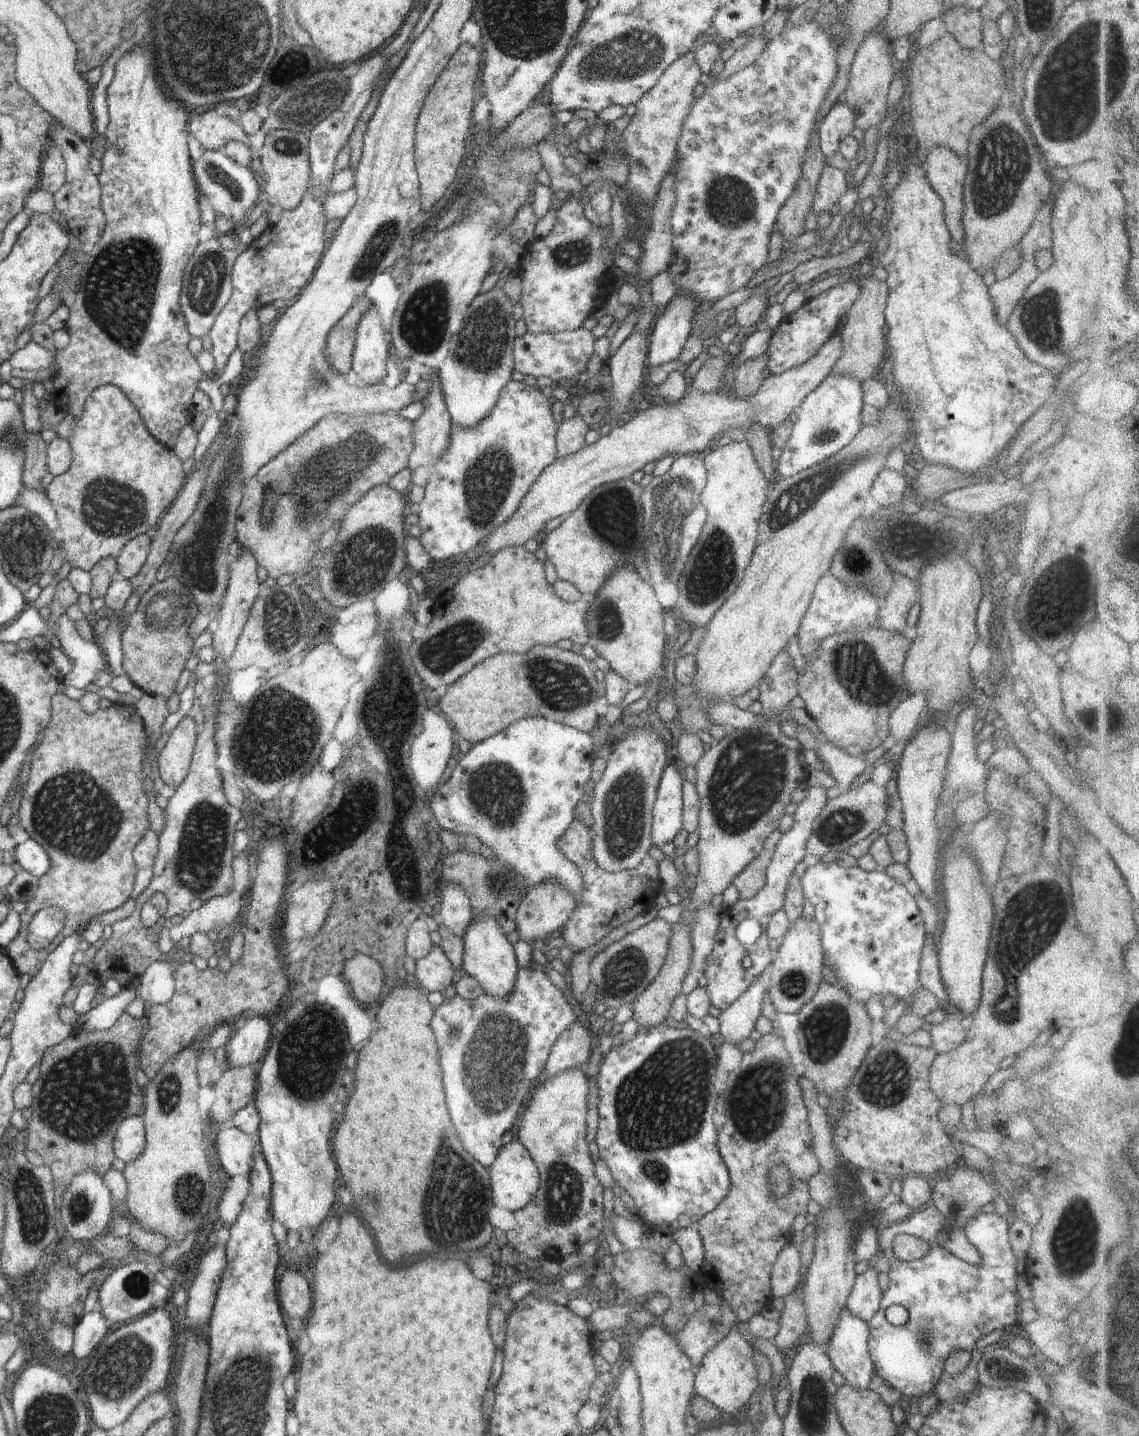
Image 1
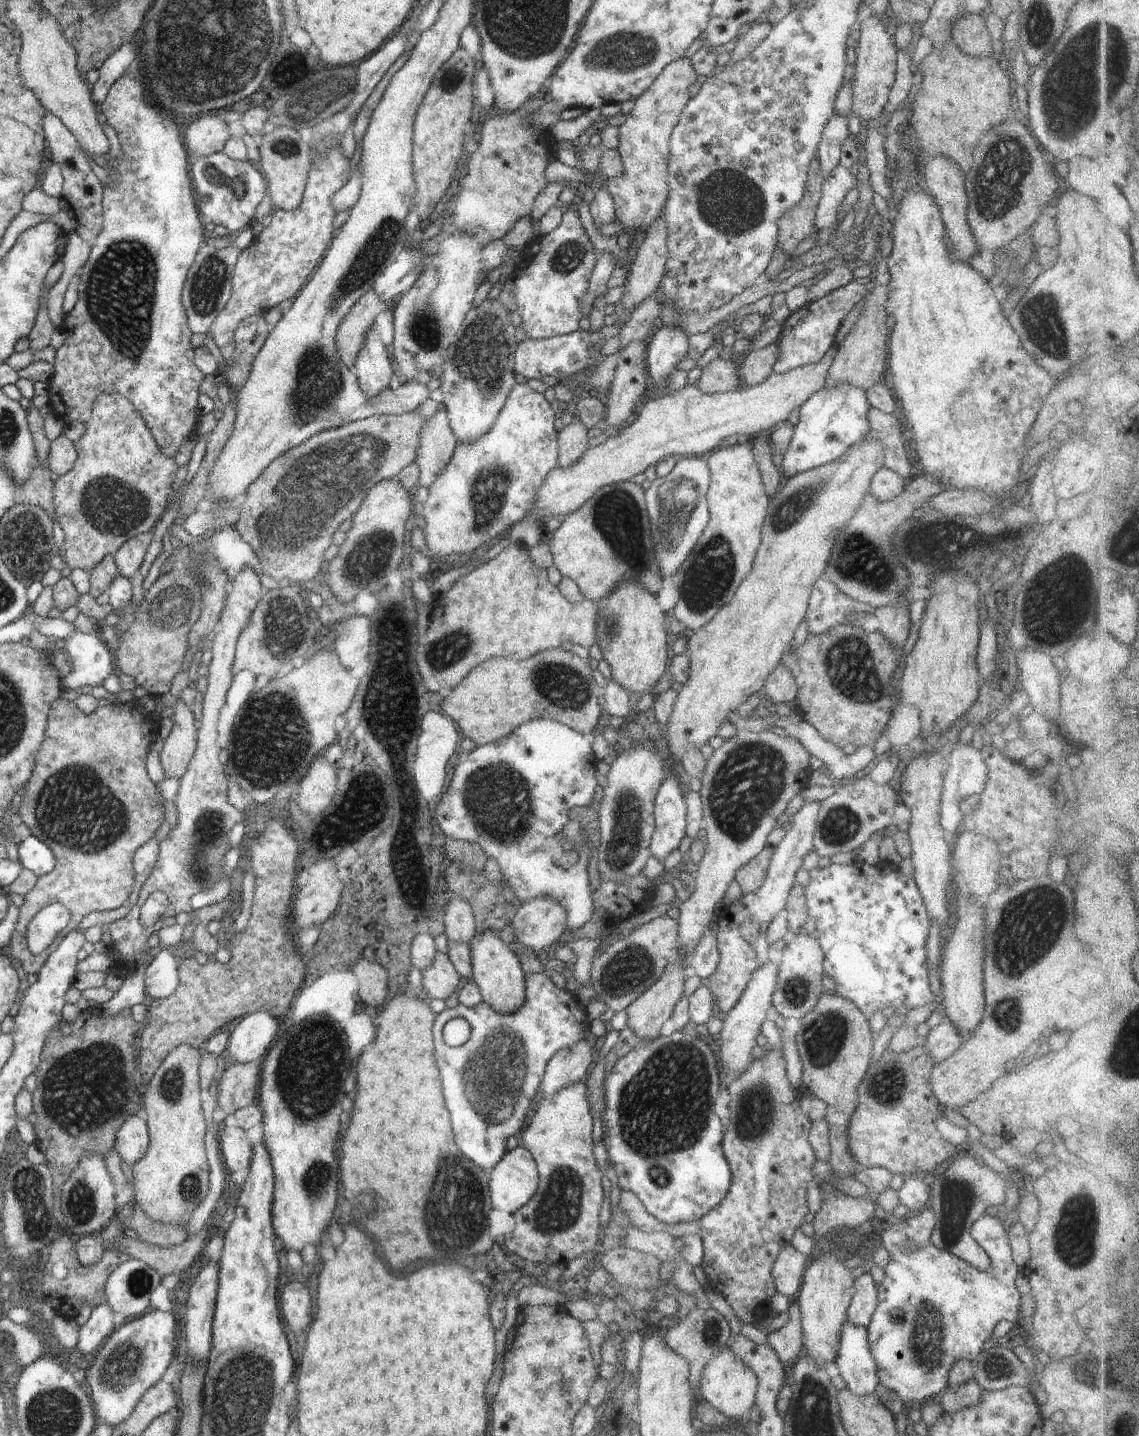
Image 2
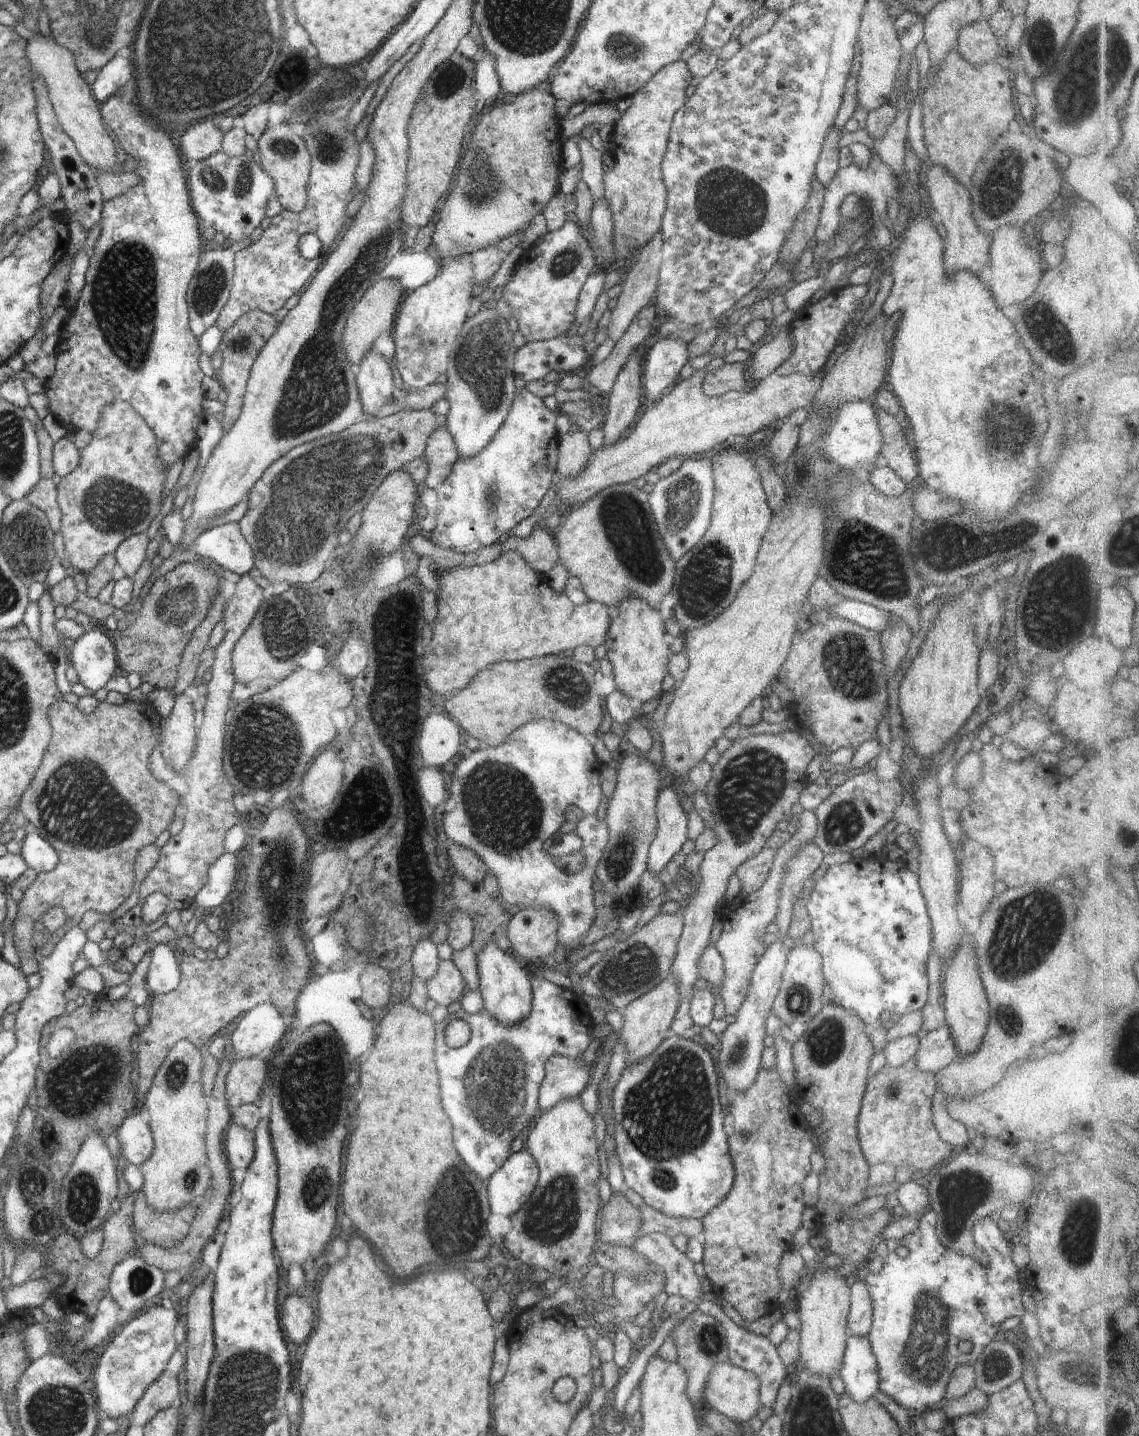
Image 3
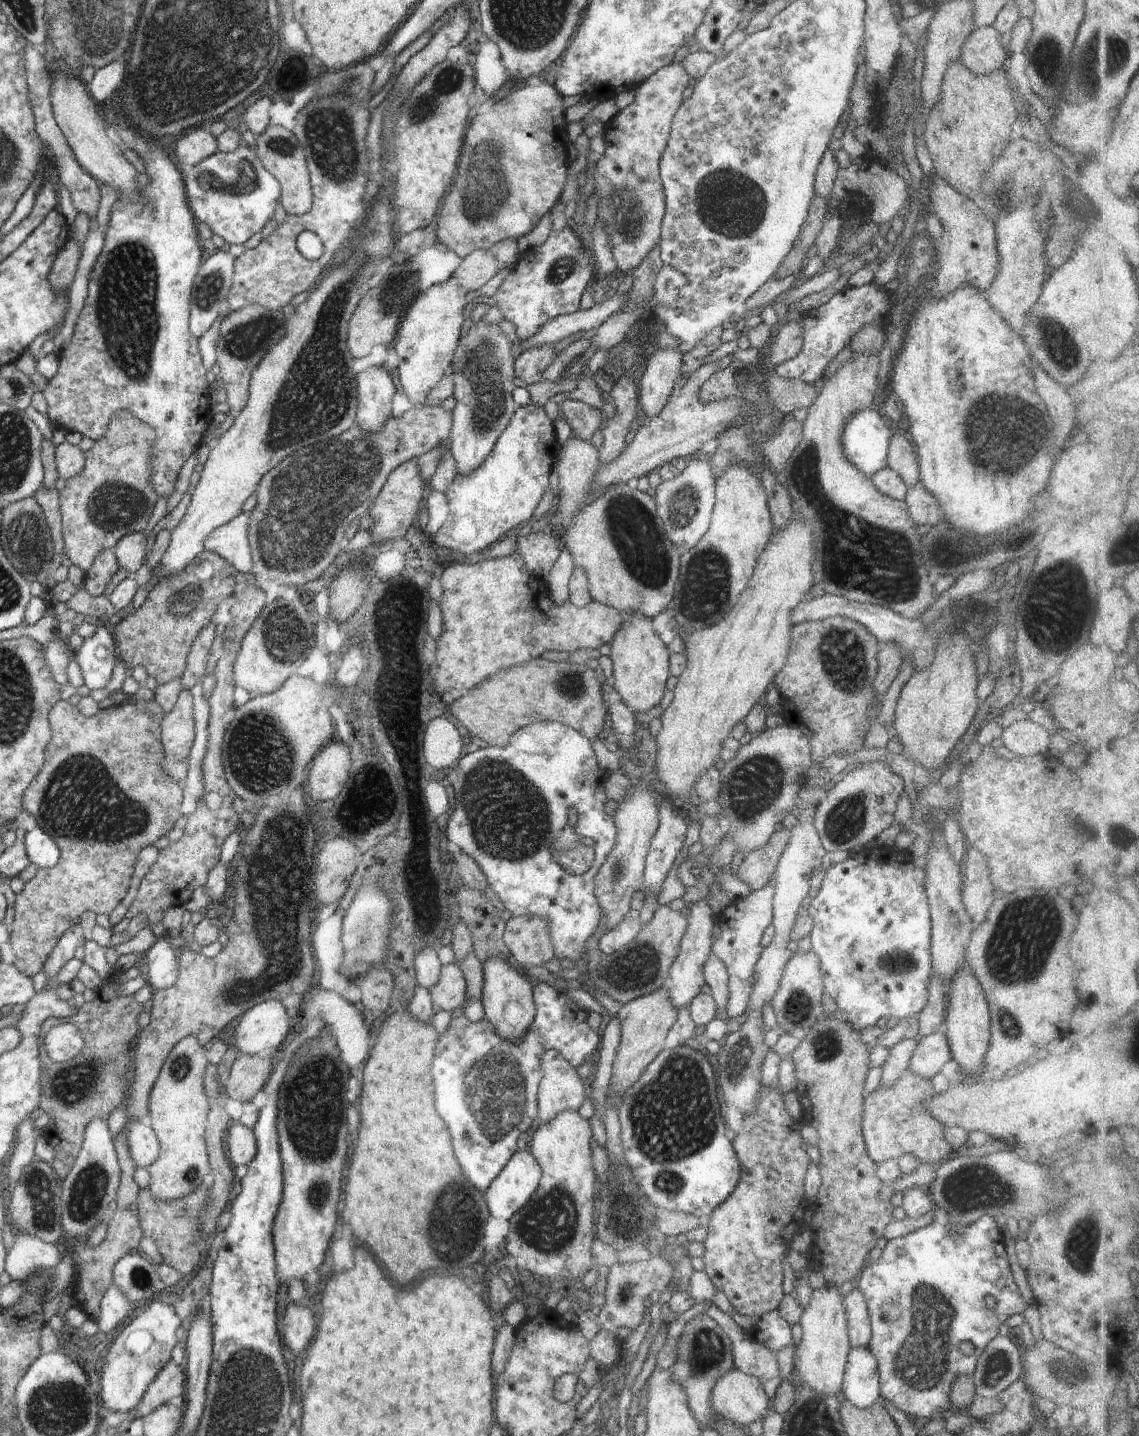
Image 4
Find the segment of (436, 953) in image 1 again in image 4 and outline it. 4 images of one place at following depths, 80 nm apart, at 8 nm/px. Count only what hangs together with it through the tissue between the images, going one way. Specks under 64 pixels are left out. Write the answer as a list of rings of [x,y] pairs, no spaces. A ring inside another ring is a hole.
[[[456,963],[442,966],[440,980],[429,994],[433,1004],[439,1010],[452,1013],[456,1008],[466,1006],[468,1002],[467,985]]]

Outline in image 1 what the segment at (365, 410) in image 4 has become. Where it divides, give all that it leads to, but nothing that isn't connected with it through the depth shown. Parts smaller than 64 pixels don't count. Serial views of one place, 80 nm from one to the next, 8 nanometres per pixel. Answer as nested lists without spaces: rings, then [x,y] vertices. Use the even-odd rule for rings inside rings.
[[[375,306],[370,307],[359,320],[351,360],[354,370],[366,385],[380,383],[387,373],[389,339],[380,324]]]

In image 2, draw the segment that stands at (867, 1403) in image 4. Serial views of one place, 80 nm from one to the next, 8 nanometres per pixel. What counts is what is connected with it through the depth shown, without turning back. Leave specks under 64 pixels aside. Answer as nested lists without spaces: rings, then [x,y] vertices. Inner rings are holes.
[[[846,1319],[840,1329],[839,1344],[835,1362],[847,1387],[859,1397],[874,1393],[879,1380],[867,1330]]]

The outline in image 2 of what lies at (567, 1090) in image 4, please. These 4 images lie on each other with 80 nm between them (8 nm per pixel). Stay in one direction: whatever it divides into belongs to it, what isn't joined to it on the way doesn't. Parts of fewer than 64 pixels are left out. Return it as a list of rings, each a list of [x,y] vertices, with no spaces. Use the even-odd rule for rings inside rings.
[[[586,1039],[561,1048],[548,1061],[541,1082],[540,1096],[552,1096],[565,1084],[585,1080],[592,1068],[592,1051]]]

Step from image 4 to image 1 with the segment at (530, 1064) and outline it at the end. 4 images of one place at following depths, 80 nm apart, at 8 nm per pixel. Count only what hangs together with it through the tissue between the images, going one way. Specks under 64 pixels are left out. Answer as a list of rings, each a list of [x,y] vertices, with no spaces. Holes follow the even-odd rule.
[[[533,969],[517,972],[513,991],[507,999],[483,993],[476,999],[464,999],[456,994],[433,1010],[432,1030],[434,1030],[440,1066],[444,1074],[446,1104],[452,1116],[452,1124],[464,1144],[464,1148],[489,1169],[503,1147],[502,1135],[510,1130],[518,1118],[518,1110],[534,1086],[540,1084],[542,1068],[546,1064],[551,1046],[574,1021],[578,1021],[560,987],[554,985],[547,974]]]

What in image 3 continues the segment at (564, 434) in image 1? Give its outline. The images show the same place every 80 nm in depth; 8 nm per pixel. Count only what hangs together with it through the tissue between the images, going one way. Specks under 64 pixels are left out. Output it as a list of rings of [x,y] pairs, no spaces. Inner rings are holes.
[[[572,427],[558,439],[557,474],[565,477],[578,476],[587,466],[588,459],[594,451],[588,443],[586,432]]]

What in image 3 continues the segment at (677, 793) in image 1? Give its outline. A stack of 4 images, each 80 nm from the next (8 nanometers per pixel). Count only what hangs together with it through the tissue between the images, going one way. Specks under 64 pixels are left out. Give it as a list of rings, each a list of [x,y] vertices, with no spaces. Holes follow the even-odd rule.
[[[664,787],[657,798],[657,831],[649,846],[648,869],[666,878],[665,866],[686,842],[687,813],[671,787]]]

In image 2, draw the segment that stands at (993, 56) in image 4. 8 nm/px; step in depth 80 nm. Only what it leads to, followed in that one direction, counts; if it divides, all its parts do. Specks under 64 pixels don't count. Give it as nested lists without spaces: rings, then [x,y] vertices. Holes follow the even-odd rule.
[[[967,14],[954,19],[951,36],[956,46],[968,56],[991,56],[992,40],[981,15]]]

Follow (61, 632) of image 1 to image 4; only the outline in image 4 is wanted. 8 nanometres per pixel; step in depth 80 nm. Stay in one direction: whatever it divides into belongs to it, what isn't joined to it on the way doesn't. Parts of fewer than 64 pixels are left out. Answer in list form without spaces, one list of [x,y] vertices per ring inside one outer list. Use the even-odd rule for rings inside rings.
[[[98,627],[92,638],[84,639],[74,652],[74,659],[82,669],[84,685],[89,689],[108,686],[118,659],[117,647],[110,627]]]

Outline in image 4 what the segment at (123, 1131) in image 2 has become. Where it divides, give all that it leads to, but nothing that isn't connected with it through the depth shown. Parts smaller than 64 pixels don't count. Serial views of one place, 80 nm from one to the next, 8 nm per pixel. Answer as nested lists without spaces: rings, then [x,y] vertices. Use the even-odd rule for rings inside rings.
[[[130,1120],[124,1126],[123,1133],[127,1140],[128,1152],[138,1168],[147,1168],[157,1159],[160,1145],[156,1133],[151,1127]]]

